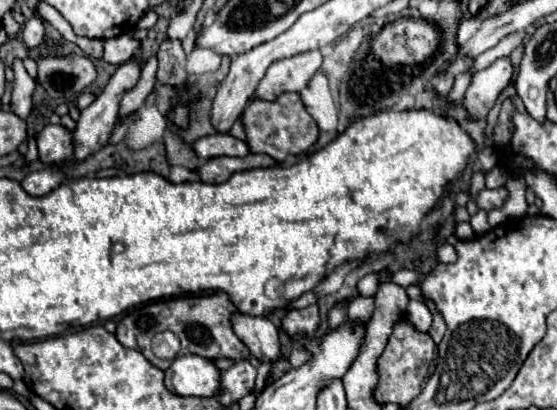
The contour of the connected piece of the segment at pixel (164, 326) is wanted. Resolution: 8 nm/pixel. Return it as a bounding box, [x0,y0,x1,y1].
[117,292,249,370]

